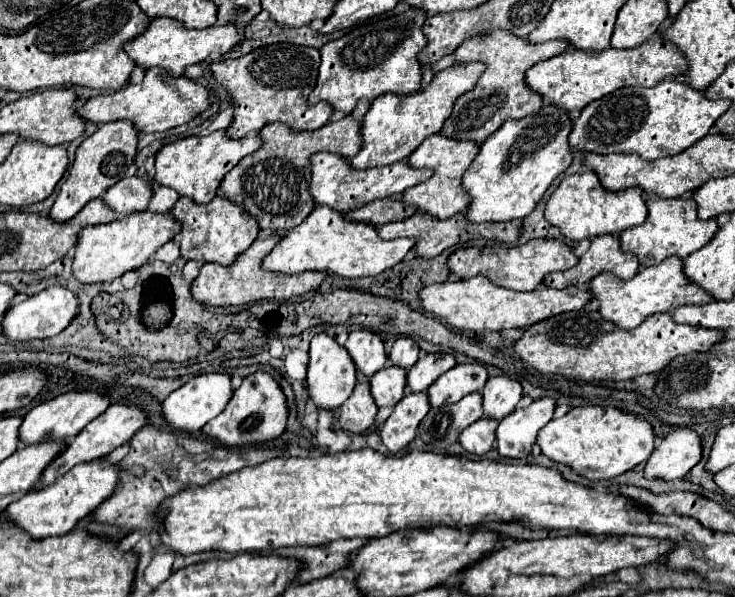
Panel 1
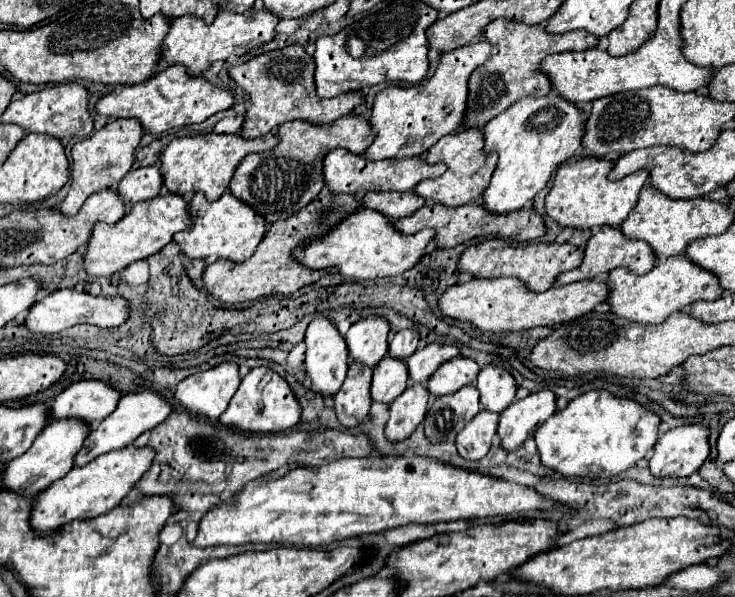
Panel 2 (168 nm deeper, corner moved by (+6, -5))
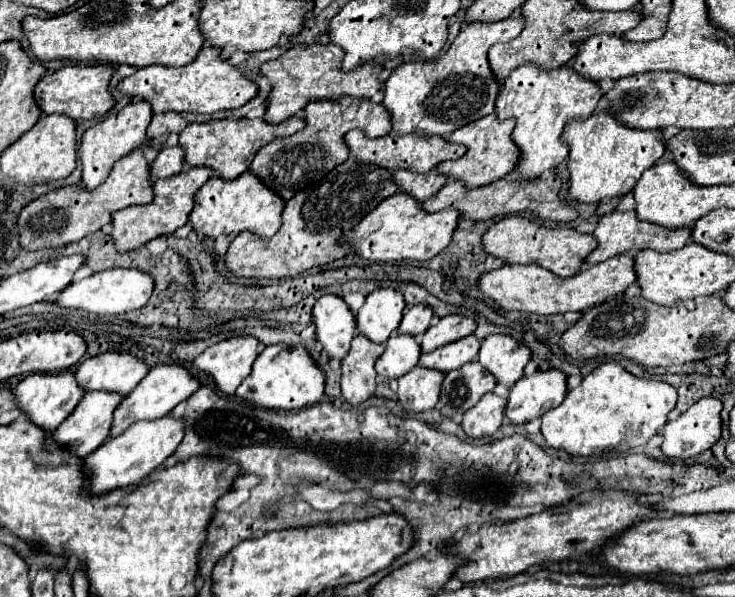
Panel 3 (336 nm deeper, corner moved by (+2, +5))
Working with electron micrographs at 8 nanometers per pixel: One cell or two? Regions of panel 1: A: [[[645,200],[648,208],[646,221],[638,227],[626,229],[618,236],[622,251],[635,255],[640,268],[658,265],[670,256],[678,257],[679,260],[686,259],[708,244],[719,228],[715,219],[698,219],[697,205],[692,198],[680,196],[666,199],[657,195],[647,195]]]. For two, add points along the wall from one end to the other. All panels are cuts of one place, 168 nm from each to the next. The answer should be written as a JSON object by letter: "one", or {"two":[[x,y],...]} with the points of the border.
{"A":"one"}

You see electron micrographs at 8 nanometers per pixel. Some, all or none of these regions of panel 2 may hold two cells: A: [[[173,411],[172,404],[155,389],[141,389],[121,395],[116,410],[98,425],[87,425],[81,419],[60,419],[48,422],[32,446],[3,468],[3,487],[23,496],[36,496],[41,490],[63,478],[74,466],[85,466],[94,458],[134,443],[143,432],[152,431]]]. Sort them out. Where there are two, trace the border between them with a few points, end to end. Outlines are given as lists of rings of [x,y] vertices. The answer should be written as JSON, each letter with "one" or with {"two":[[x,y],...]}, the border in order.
{"A":{"two":[[92,426],[82,446],[74,456],[73,463],[75,465]]}}

